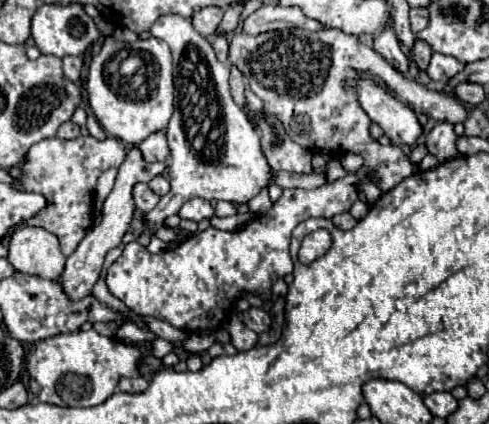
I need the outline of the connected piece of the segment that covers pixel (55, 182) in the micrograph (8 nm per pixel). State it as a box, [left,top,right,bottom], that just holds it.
[22,136,124,256]

